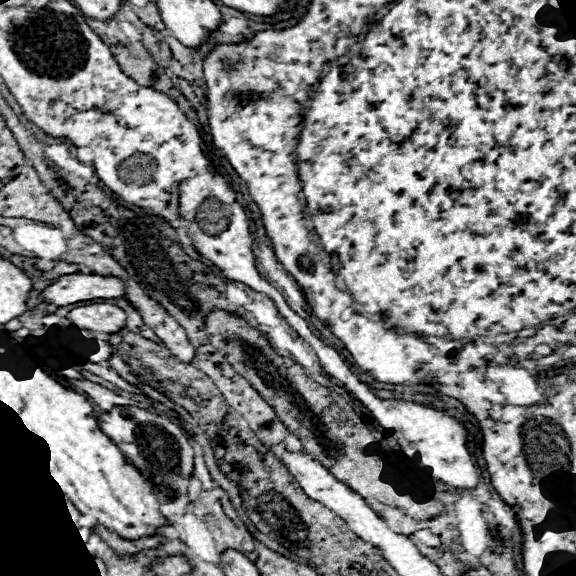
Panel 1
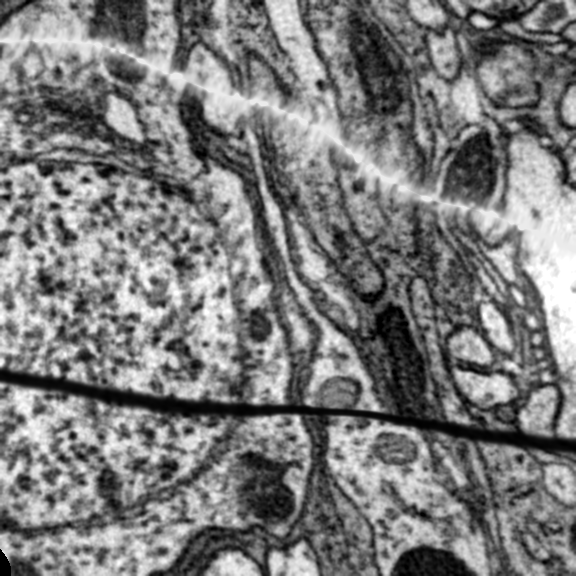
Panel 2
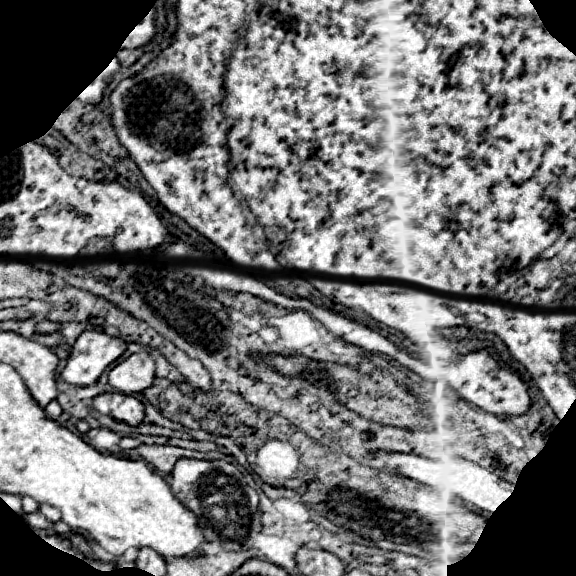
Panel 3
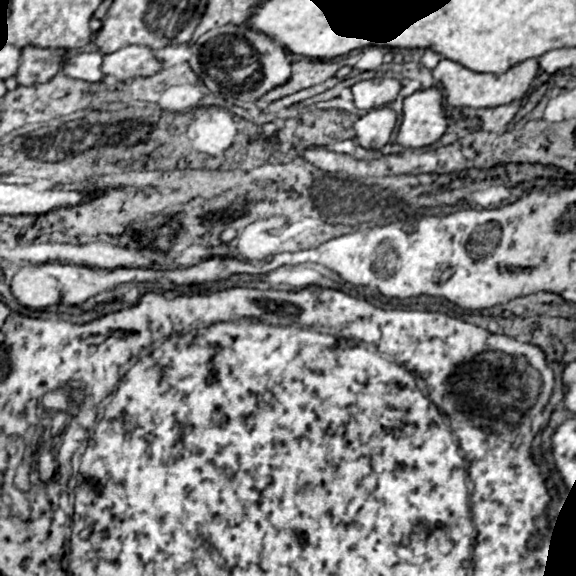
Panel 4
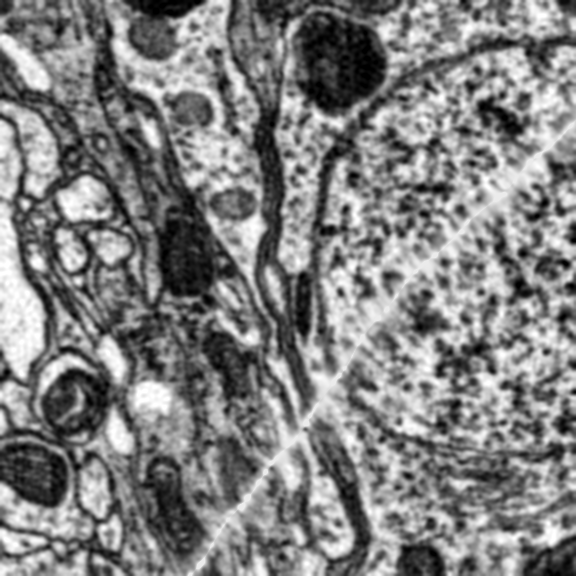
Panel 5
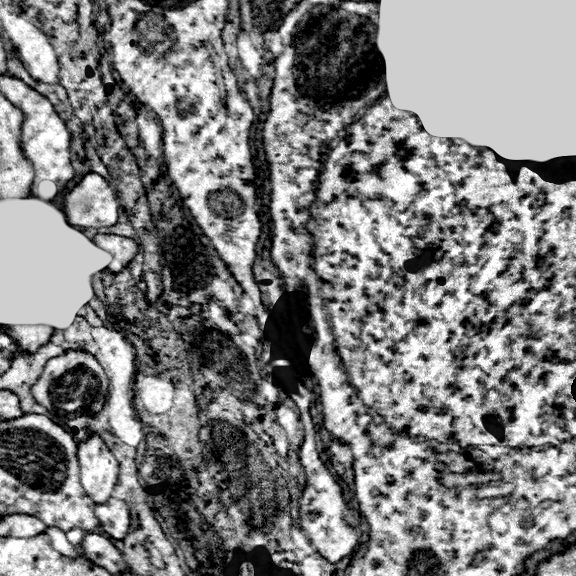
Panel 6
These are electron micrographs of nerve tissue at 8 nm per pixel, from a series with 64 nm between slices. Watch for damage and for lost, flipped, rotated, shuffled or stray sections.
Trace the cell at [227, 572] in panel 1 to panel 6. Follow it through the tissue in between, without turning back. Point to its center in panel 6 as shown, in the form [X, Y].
[99, 470]

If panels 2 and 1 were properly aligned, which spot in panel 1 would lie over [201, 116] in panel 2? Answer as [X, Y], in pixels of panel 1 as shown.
[447, 423]

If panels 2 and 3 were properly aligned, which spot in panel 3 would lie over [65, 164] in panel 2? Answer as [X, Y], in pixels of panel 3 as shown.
[547, 234]

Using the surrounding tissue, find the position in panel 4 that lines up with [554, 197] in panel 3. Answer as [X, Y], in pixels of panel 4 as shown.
[105, 505]

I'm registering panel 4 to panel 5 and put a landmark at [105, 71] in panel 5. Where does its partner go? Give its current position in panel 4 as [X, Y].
[546, 171]

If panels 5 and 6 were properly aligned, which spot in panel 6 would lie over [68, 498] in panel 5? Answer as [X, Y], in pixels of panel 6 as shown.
[70, 486]

